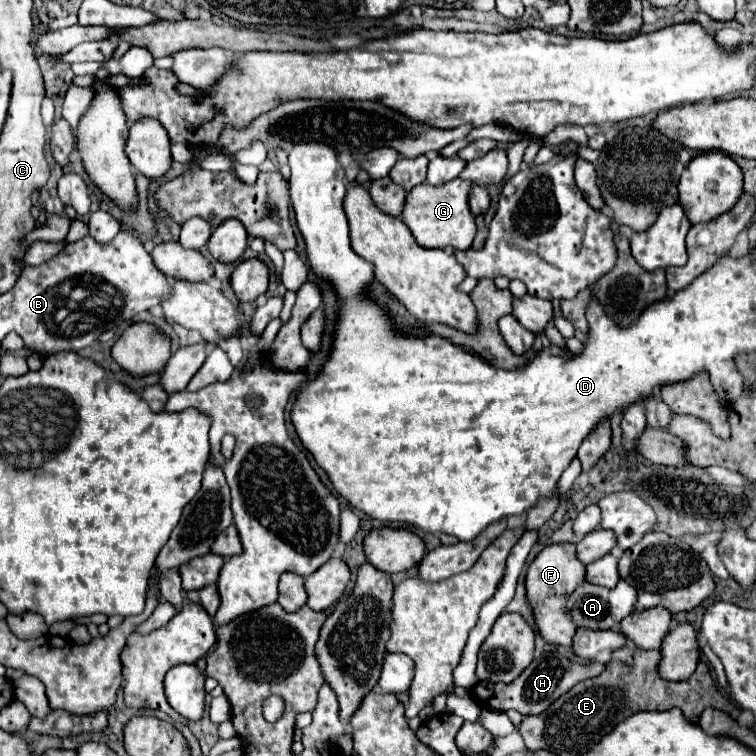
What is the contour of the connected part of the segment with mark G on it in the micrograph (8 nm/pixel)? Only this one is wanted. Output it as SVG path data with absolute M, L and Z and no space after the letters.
M462 178L450 180L442 186L432 186L428 182L418 184L406 196L402 220L410 228L412 236L422 248L454 248L468 250L476 236L476 222L468 208L468 192L472 182Z

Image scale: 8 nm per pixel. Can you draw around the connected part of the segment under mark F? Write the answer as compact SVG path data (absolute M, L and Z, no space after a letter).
M554 544L546 546L528 566L526 574L526 598L532 604L536 632L546 644L554 646L570 646L572 636L576 632L576 626L570 620L570 614L566 612L566 596L584 582L584 570L586 566L576 560L574 544Z

